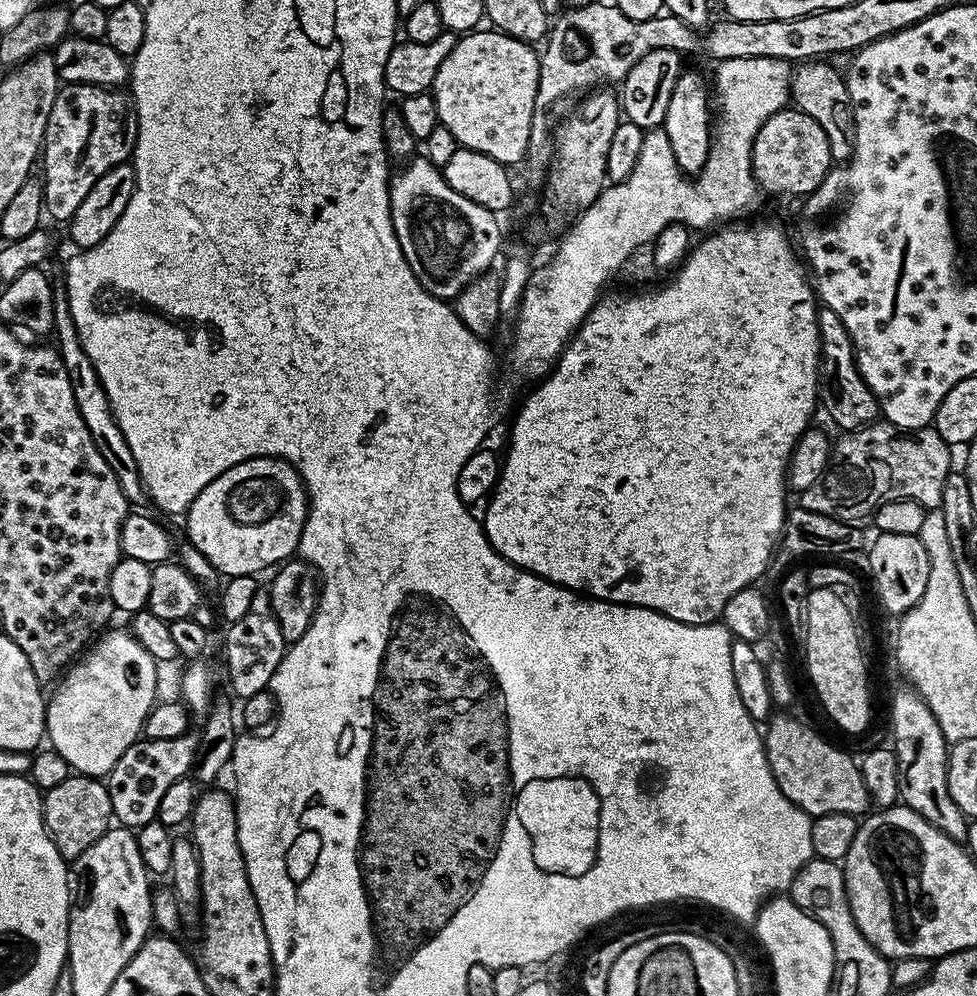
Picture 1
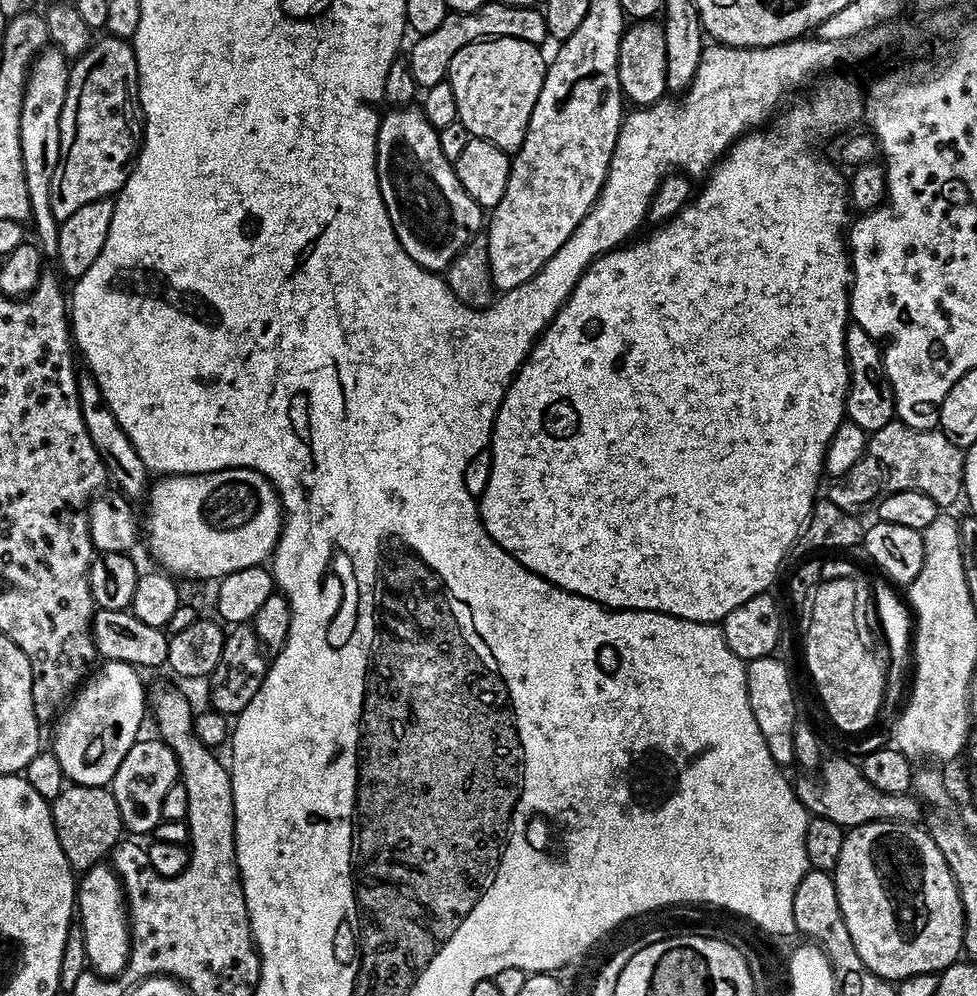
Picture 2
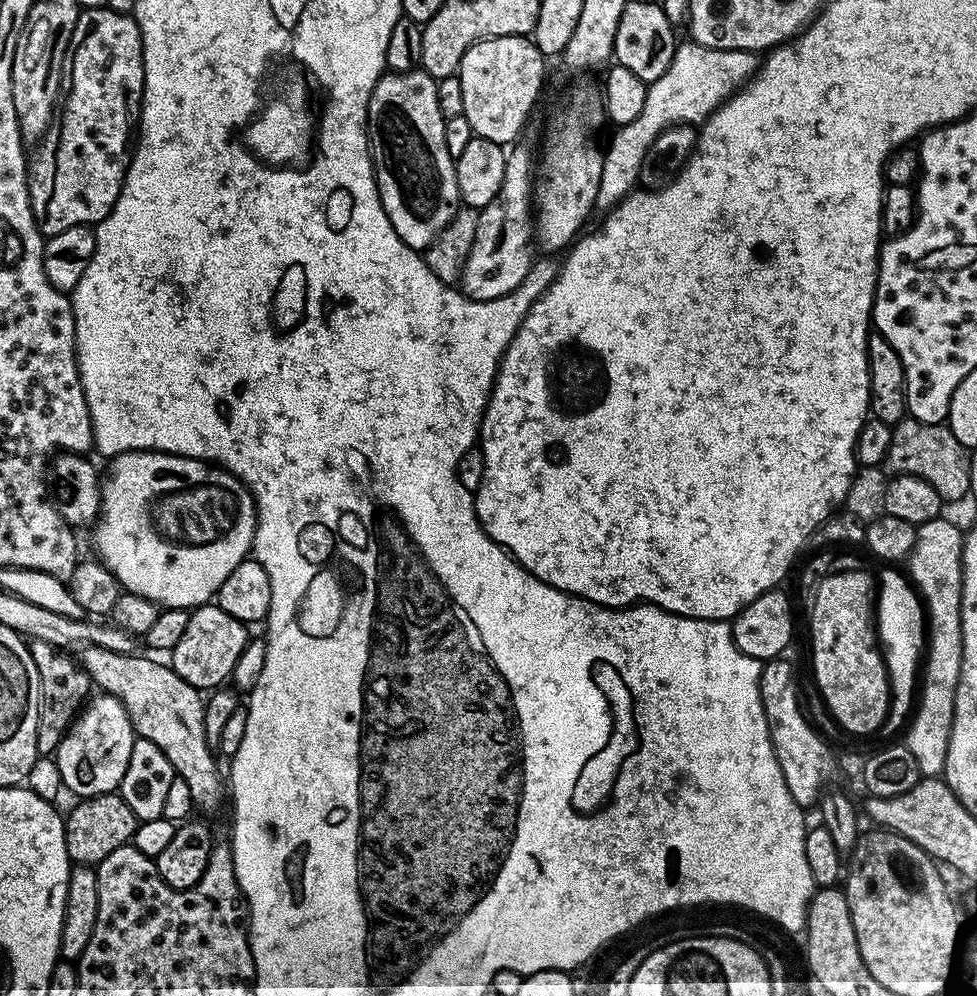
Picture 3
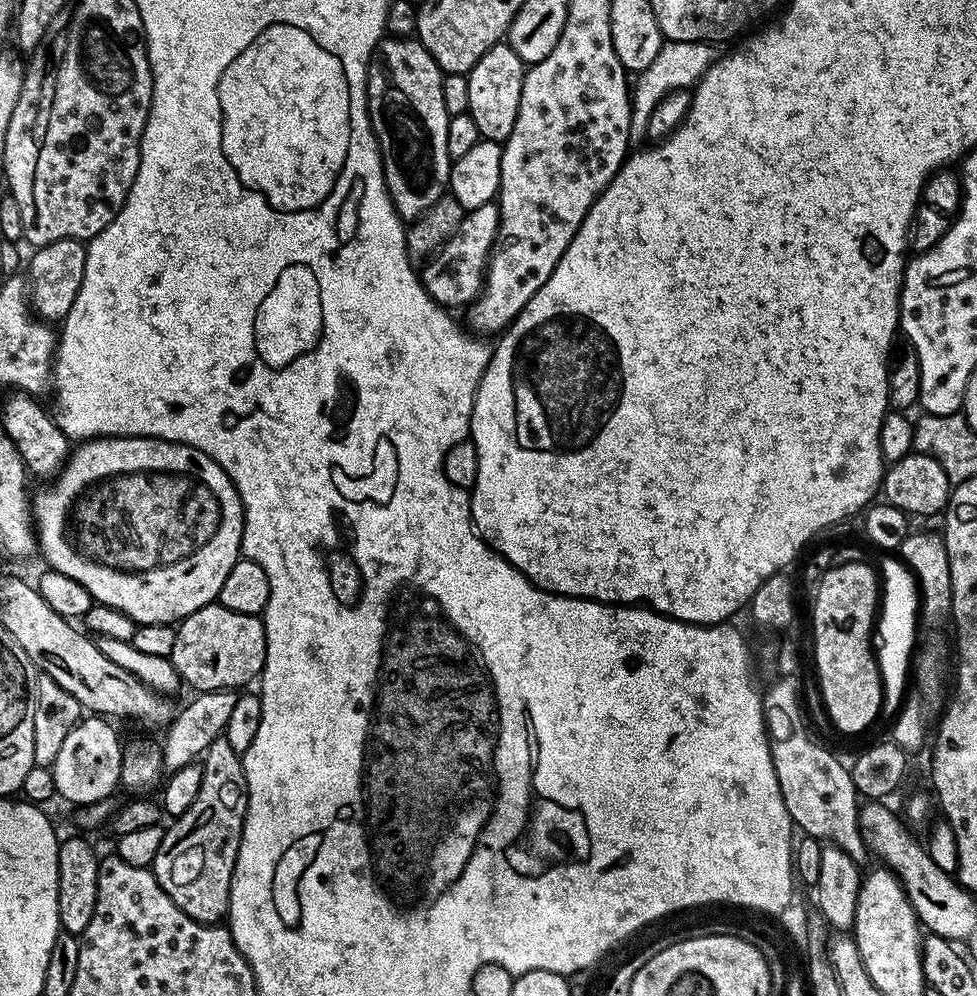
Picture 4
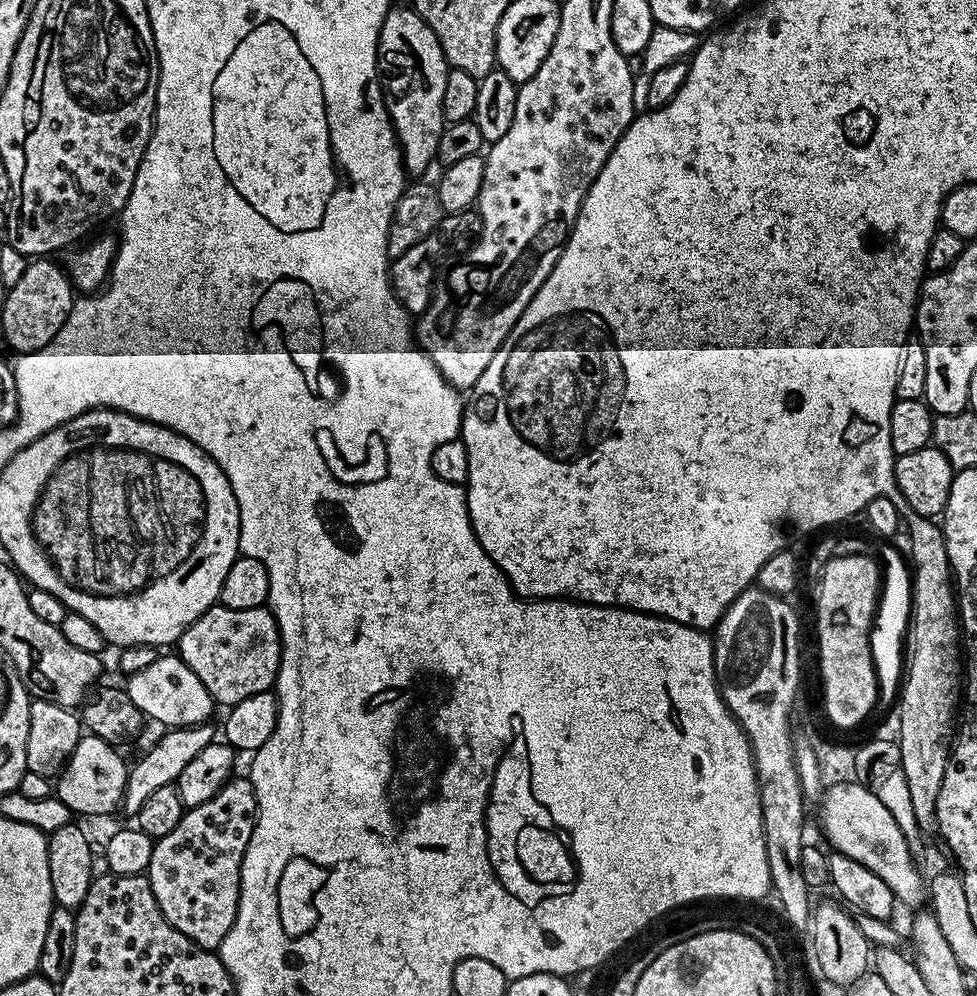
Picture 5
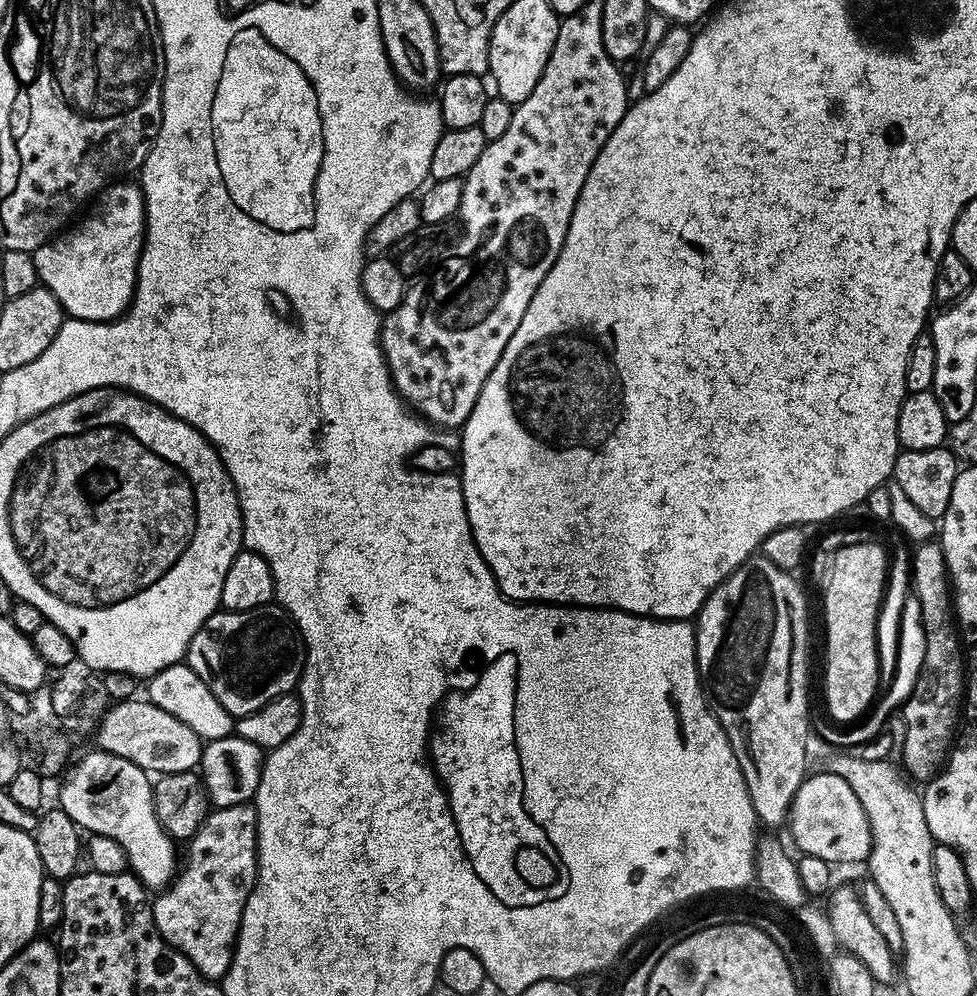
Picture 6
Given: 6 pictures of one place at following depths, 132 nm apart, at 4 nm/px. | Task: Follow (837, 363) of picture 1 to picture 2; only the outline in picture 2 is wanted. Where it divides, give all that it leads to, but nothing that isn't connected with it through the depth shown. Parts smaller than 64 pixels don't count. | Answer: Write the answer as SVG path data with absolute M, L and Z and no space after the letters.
M849 323L846 330L846 358L848 359L848 393L844 399L844 411L847 419L852 420L853 429L864 434L882 430L896 416L896 399L886 374L884 354L881 345L862 326Z

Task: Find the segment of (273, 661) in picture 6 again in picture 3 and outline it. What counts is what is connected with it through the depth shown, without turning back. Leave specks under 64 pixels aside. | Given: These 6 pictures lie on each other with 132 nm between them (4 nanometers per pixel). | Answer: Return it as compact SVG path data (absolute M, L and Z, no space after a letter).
M215 603L201 604L189 615L185 633L170 651L170 667L190 686L215 690L231 677L235 664L242 657L250 639L249 629L238 618L230 618Z

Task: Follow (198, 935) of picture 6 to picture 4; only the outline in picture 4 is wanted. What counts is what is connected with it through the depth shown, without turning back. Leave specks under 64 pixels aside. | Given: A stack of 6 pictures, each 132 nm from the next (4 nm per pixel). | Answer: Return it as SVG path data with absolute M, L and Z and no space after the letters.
M224 735L214 738L214 742L211 742L209 748L203 752L200 769L202 786L194 802L186 810L186 814L175 817L171 821L172 825L167 825L162 846L158 846L158 854L154 858L150 871L156 875L162 890L170 894L178 910L190 914L190 918L203 924L220 924L228 914L232 875L242 842L244 819L248 813L248 783L241 753L236 752L234 746L230 746L230 742Z

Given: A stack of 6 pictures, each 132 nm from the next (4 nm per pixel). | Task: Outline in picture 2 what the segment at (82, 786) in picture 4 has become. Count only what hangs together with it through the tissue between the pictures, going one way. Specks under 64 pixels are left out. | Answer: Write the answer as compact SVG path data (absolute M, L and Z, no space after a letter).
M104 660L63 709L55 725L56 741L50 748L58 762L62 762L62 770L71 783L99 788L111 785L122 758L126 758L130 746L141 735L140 723L144 716L146 720L146 692L144 696L139 675L131 664Z

